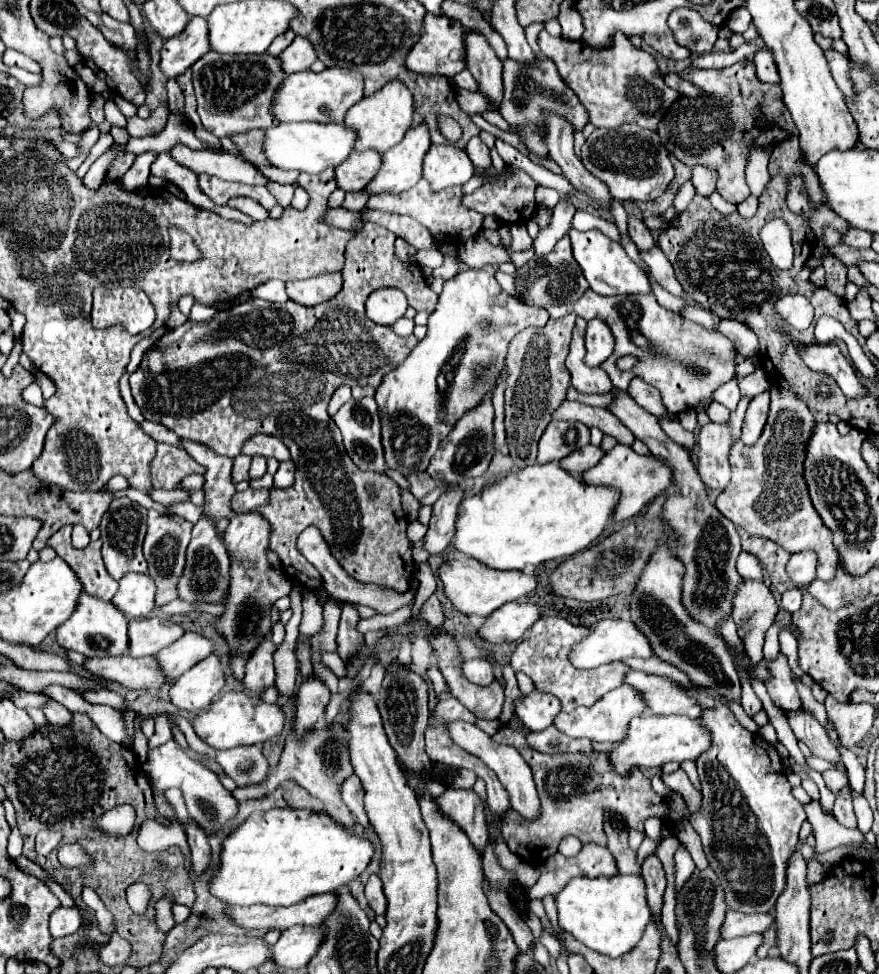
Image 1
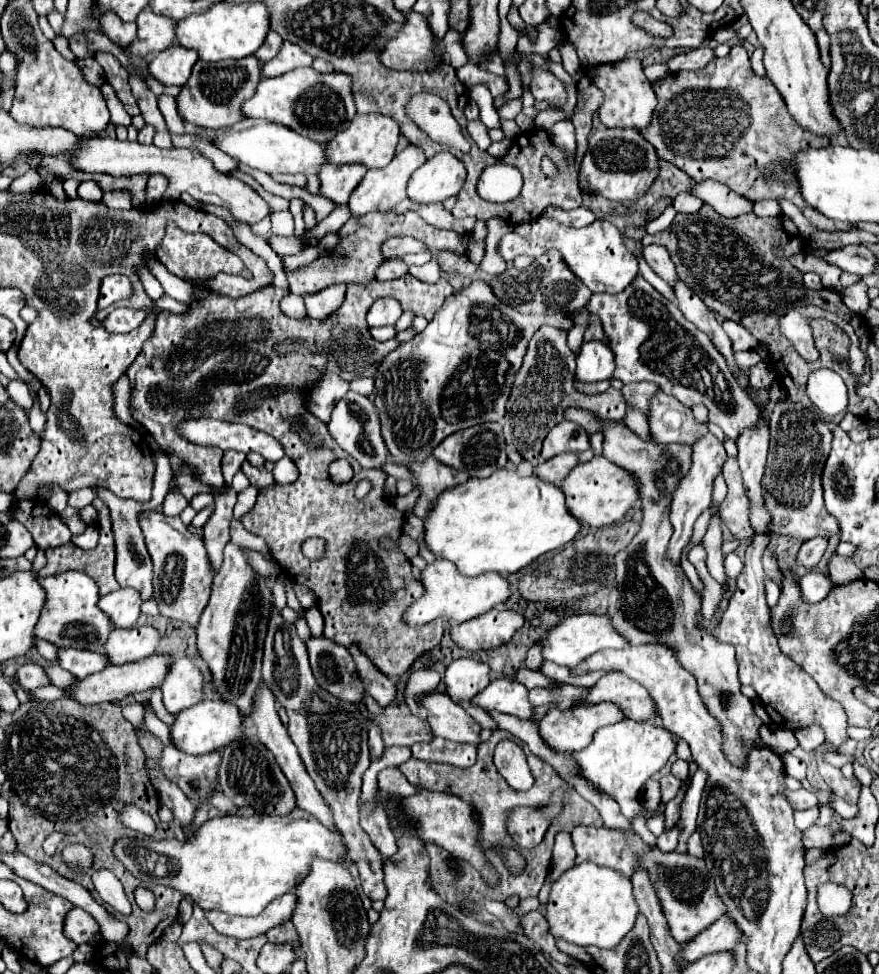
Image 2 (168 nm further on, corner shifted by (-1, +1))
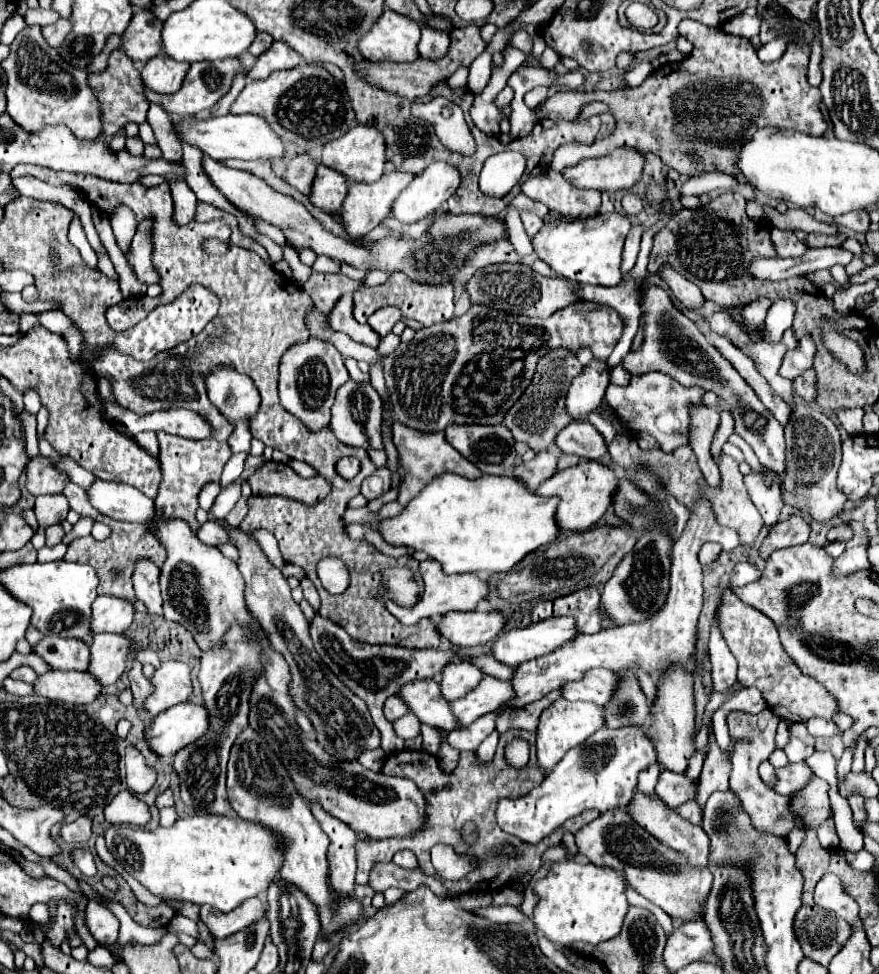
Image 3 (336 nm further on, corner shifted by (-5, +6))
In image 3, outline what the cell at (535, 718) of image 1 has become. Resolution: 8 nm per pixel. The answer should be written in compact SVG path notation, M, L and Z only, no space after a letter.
M485 676L475 690L471 690L465 698L451 702L451 706L461 728L465 728L471 722L475 722L479 716L505 706L507 702L511 702L513 696L515 692L511 690L509 680Z

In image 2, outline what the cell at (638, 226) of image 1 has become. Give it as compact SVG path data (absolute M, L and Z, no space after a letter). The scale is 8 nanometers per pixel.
M659 245L643 247L643 259L647 261L647 265L649 265L661 279L665 279L665 281L669 283L671 289L675 287L675 283L677 283L679 277L677 277L675 265L671 263L665 247L659 247Z

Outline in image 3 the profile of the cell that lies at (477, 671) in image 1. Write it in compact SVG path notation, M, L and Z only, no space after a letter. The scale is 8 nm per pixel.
M467 660L451 662L443 670L441 692L449 702L459 700L459 698L463 698L463 694L469 694L481 682L481 678L483 678L483 674L471 662L467 662Z

